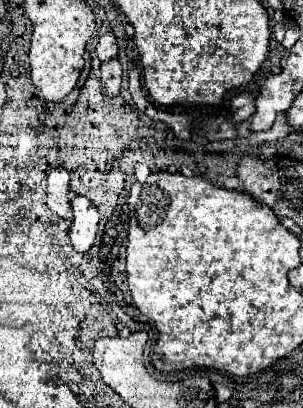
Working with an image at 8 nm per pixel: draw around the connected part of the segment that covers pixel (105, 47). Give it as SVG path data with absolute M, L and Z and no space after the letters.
M108 31L106 35L102 35L102 37L100 37L100 41L98 41L98 45L96 45L96 55L98 55L98 59L100 59L102 63L106 63L106 61L114 59L117 54L118 45L116 37Z

